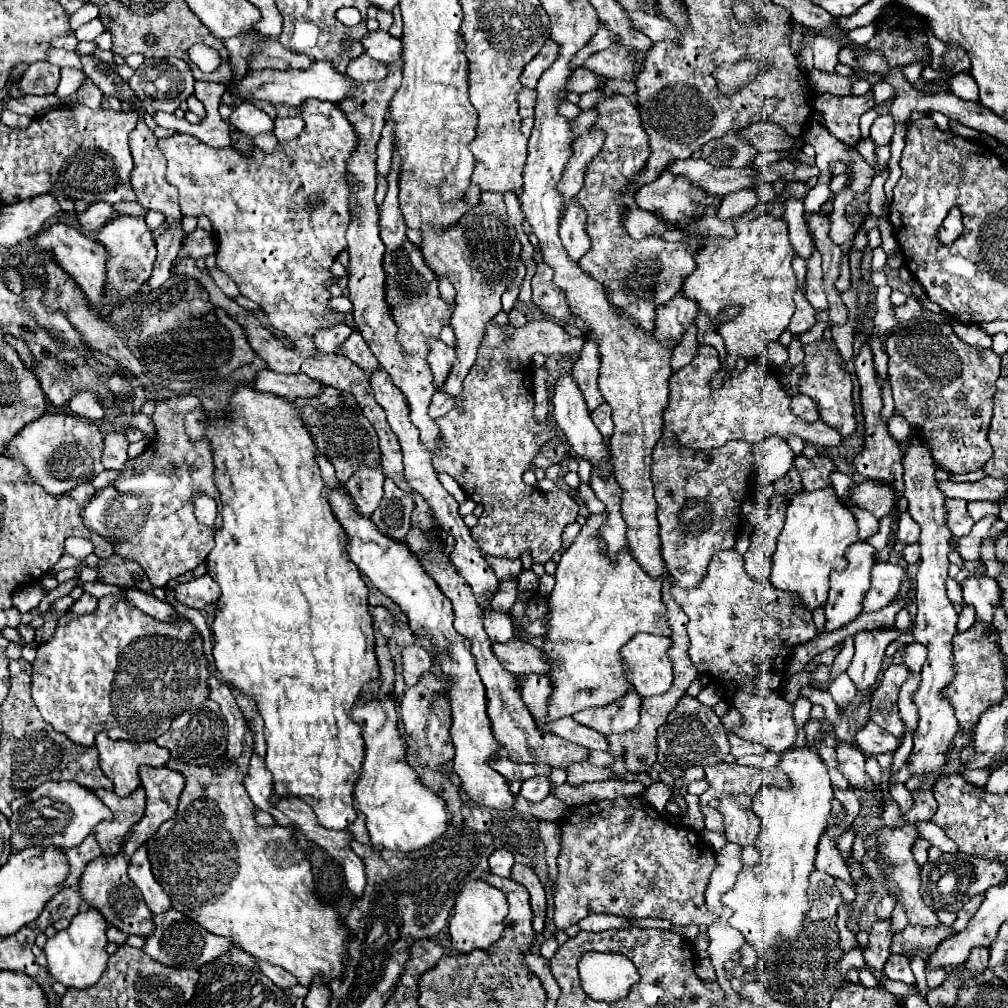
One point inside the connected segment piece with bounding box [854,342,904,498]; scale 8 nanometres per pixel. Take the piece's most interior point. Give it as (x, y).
(881, 454)

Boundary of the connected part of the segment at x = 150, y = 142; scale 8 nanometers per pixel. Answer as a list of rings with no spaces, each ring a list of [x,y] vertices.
[[[132,104],[136,108],[136,112],[140,114],[140,120],[136,124],[136,128],[132,130],[132,136],[130,136],[130,148],[132,148],[132,158],[134,158],[134,170],[132,170],[132,186],[136,188],[136,196],[138,196],[138,202],[146,208],[146,210],[156,210],[156,212],[162,212],[166,216],[164,220],[164,226],[166,230],[170,230],[176,222],[182,220],[182,214],[180,214],[180,208],[178,208],[178,192],[176,188],[172,188],[168,182],[166,182],[166,160],[162,156],[162,152],[158,150],[156,146],[156,138],[152,134],[152,130],[142,122],[142,114],[144,114],[144,108],[140,104]]]

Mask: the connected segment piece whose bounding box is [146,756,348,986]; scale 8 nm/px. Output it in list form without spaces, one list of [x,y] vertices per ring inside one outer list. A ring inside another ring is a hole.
[[[240,756],[236,764],[226,762],[226,770],[216,776],[206,766],[190,766],[178,760],[166,762],[170,770],[178,770],[186,778],[176,816],[166,820],[158,832],[146,842],[152,874],[164,892],[172,898],[172,908],[180,912],[194,912],[194,920],[212,934],[228,936],[254,958],[268,960],[282,966],[298,978],[302,986],[312,982],[318,974],[330,982],[342,974],[344,944],[348,928],[338,922],[338,912],[318,902],[312,886],[310,862],[298,848],[292,828],[272,826],[260,828],[254,824],[252,800],[240,784],[240,768],[248,756]]]

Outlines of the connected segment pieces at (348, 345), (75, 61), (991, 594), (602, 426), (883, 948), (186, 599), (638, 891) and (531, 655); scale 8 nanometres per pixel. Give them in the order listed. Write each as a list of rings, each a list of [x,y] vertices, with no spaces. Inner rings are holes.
[[[352,332],[340,344],[340,352],[346,358],[350,358],[358,368],[362,368],[366,372],[366,376],[372,376],[378,370],[378,360],[372,354],[372,350],[368,348],[368,344],[364,344],[364,338],[360,336],[360,332]]]
[[[50,48],[46,60],[48,60],[50,64],[54,64],[54,66],[60,66],[60,68],[64,68],[64,66],[82,68],[80,56],[78,56],[76,52],[68,52],[68,50],[64,50],[64,48]]]
[[[966,578],[962,582],[964,602],[976,610],[976,622],[984,622],[990,628],[994,618],[994,608],[1002,606],[1002,588],[994,578]]]
[[[600,404],[594,412],[592,412],[592,422],[596,424],[596,428],[600,430],[602,436],[612,436],[612,410],[608,408],[608,404]]]
[[[890,918],[888,920],[876,920],[872,926],[872,932],[870,932],[868,946],[864,950],[866,964],[872,966],[880,974],[880,978],[884,978],[882,968],[890,956],[890,942],[894,936],[894,932],[890,930],[890,924],[892,924]]]
[[[208,574],[194,578],[190,582],[182,582],[174,588],[176,600],[180,604],[186,604],[196,610],[202,610],[210,602],[216,602],[218,594],[220,594],[220,590],[216,588],[216,582]]]
[[[622,796],[616,800],[598,800],[578,808],[558,822],[560,826],[560,854],[558,854],[558,882],[554,898],[554,922],[558,930],[580,922],[590,914],[612,914],[624,918],[664,918],[676,926],[710,926],[714,914],[704,904],[708,878],[716,866],[714,852],[692,828],[676,828],[650,808],[642,796]]]
[[[508,640],[506,644],[494,644],[494,652],[498,660],[504,664],[504,668],[512,674],[520,672],[552,672],[552,664],[548,664],[548,654],[528,642]]]

